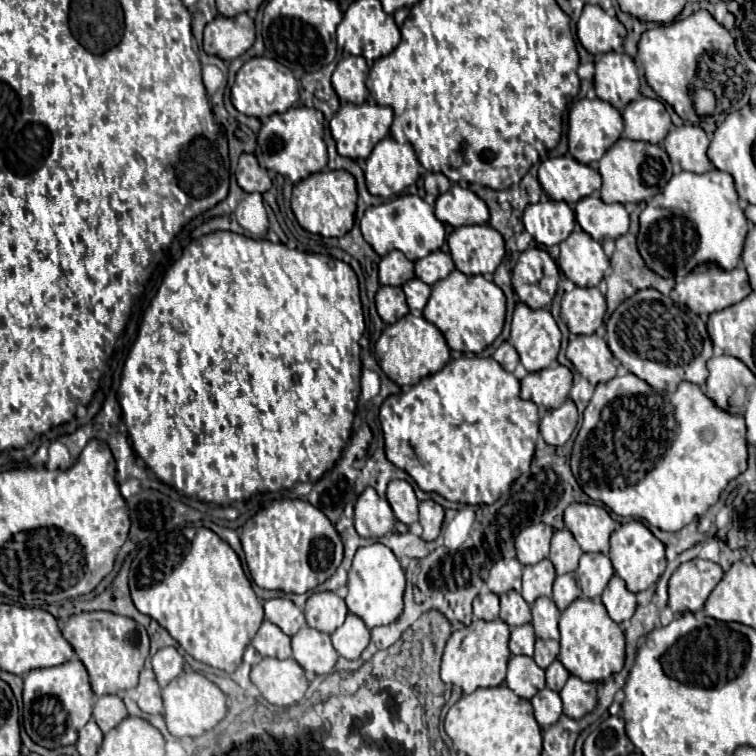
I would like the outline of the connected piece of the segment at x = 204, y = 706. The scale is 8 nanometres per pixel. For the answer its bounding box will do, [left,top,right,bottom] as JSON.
[162,672,226,736]

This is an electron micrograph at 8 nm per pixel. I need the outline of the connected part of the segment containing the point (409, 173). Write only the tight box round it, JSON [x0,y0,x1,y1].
[364,136,420,198]

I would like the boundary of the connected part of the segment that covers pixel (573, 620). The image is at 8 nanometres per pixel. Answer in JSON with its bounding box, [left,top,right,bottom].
[558,598,626,682]

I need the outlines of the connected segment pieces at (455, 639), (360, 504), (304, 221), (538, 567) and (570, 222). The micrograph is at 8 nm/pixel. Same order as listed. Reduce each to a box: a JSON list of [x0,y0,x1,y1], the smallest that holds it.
[[442,620,510,694],[354,488,394,538],[292,170,356,238],[522,558,556,604],[522,200,576,246]]

